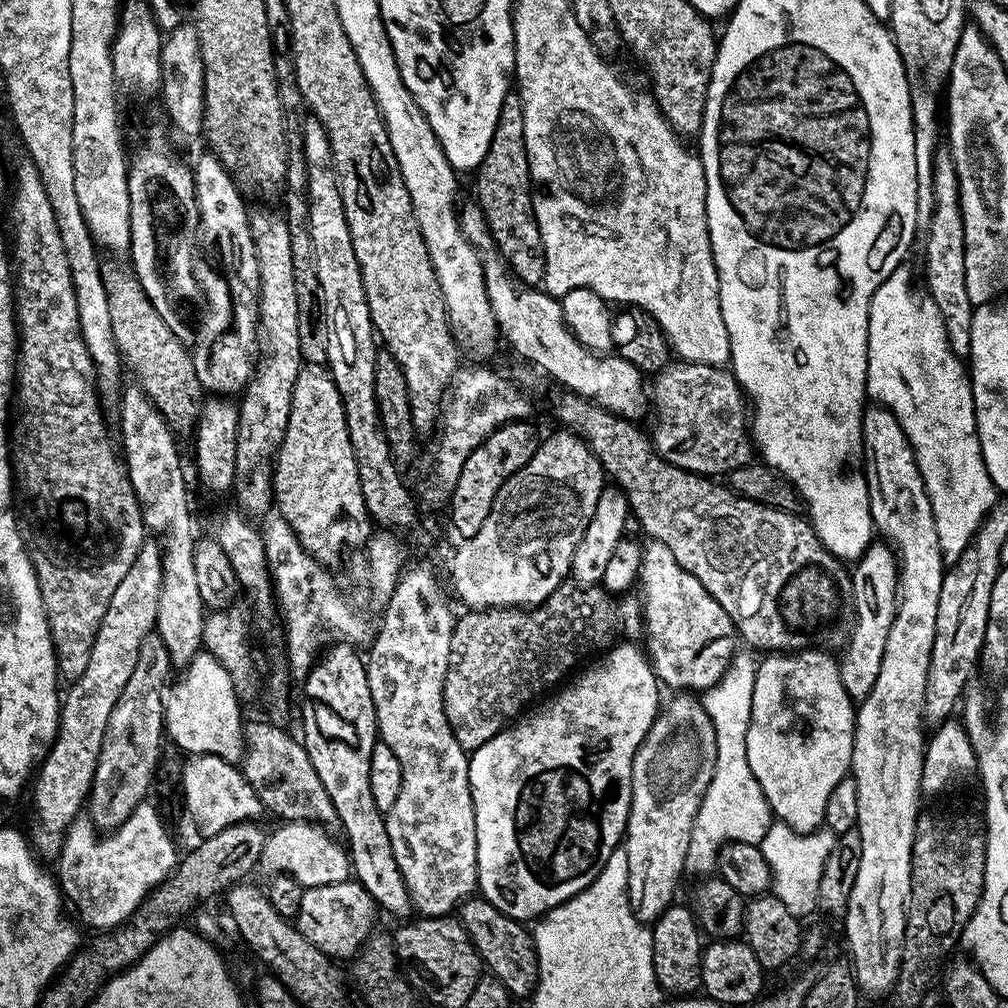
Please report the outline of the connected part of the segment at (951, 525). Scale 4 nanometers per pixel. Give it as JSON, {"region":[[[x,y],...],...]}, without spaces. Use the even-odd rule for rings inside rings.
{"region":[[[903,272],[899,273],[895,281],[900,297],[896,300],[895,294],[892,293],[895,284],[892,280],[887,280],[882,282],[882,286],[878,286],[868,307],[868,371],[873,377],[880,376],[884,384],[869,383],[867,395],[871,399],[873,396],[877,405],[889,408],[898,418],[906,438],[912,444],[916,465],[920,467],[932,503],[940,548],[945,557],[955,558],[963,554],[972,537],[980,529],[984,517],[996,505],[998,489],[992,485],[992,479],[980,453],[980,439],[976,436],[976,411],[972,401],[972,382],[966,371],[965,361],[952,352],[942,314],[938,314],[938,306],[934,306],[932,297],[924,294],[919,300],[912,289],[911,274]],[[892,376],[900,376],[900,384],[888,384]]]}

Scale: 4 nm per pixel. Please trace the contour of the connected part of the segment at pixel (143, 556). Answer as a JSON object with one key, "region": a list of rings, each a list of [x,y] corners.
{"region":[[[145,539],[138,558],[134,558],[134,566],[130,566],[130,570],[126,570],[126,578],[118,582],[110,598],[110,606],[106,606],[106,614],[102,614],[102,622],[86,662],[86,671],[82,673],[82,678],[71,681],[69,688],[72,689],[69,692],[63,693],[56,741],[48,749],[31,785],[36,825],[30,831],[30,843],[37,857],[59,857],[68,827],[85,811],[110,714],[138,663],[142,638],[149,636],[156,627],[162,566],[161,545],[155,539]]]}

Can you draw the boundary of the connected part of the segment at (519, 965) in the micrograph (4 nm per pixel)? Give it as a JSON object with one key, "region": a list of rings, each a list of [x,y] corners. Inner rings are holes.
{"region":[[[469,898],[459,905],[458,919],[464,925],[473,947],[483,960],[483,967],[496,979],[501,980],[509,996],[531,997],[537,986],[533,933],[521,921],[503,916],[489,900],[483,898]]]}

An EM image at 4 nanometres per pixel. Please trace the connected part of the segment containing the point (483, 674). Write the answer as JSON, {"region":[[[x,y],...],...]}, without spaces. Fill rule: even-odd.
{"region":[[[600,586],[568,587],[556,588],[550,598],[531,608],[468,610],[461,620],[459,617],[453,623],[450,662],[444,683],[444,713],[454,738],[458,738],[465,752],[475,752],[490,738],[503,732],[506,722],[519,717],[535,696],[542,695],[547,688],[555,689],[583,656],[607,650],[621,638],[636,638],[632,636],[639,637],[643,633],[644,614],[639,595],[616,595]]]}

